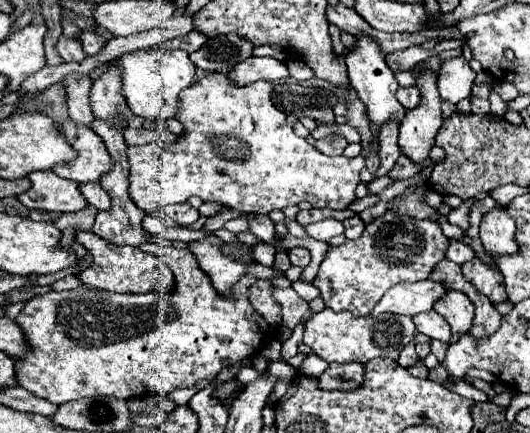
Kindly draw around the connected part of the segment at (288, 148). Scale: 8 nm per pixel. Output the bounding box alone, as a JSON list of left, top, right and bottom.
[128,73,364,215]

